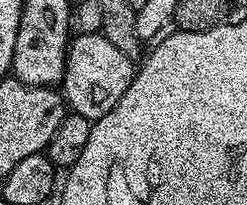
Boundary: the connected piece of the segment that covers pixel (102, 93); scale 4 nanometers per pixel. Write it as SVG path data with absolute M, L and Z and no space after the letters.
M77 33L69 41L62 93L67 109L89 120L106 116L122 100L126 88L130 88L134 73L133 59L127 58L104 35Z

